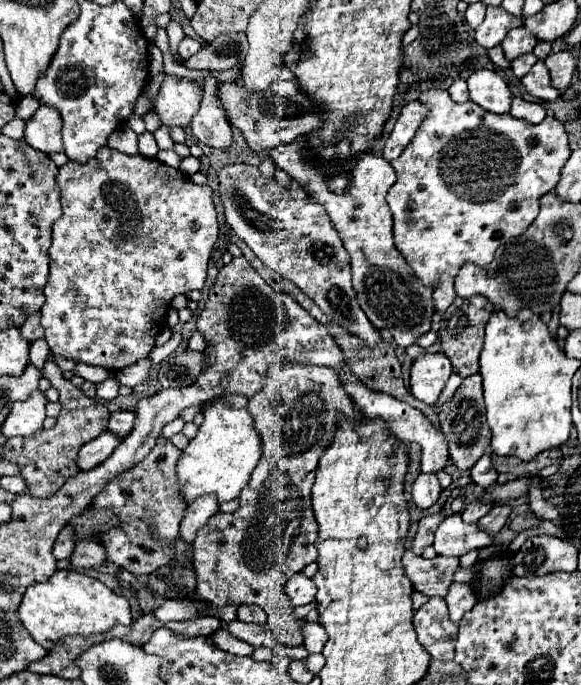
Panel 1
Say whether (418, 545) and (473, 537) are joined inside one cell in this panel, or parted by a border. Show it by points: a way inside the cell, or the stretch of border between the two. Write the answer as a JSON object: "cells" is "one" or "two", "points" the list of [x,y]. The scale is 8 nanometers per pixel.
{"cells":"two","points":[[433,546],[433,540],[435,537],[436,529],[440,526],[440,523],[442,523],[442,521],[444,521],[444,519],[447,517],[448,512]]}

